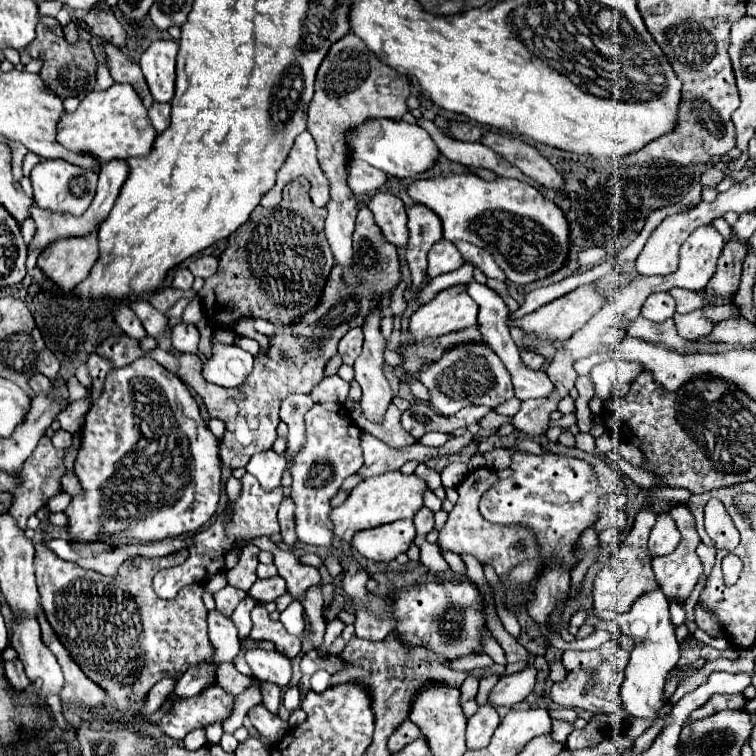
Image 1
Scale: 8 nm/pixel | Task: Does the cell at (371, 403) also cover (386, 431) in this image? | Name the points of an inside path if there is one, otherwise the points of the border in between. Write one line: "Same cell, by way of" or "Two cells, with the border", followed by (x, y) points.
Two cells, with the border (360, 401), (363, 415), (366, 415), (368, 420), (375, 423), (381, 423), (386, 410), (392, 403)

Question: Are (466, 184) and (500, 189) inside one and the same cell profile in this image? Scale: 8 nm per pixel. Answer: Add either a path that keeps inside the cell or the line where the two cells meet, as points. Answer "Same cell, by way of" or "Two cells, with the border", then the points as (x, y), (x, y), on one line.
Same cell, by way of (483, 185)

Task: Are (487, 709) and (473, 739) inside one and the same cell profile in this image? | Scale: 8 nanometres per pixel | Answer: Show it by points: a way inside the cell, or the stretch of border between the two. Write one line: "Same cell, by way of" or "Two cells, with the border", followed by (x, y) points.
Same cell, by way of (477, 724)

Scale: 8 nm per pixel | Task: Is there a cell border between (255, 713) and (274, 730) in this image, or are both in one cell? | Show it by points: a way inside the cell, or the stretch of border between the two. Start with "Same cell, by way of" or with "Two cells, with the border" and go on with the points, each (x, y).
Same cell, by way of (265, 720)

